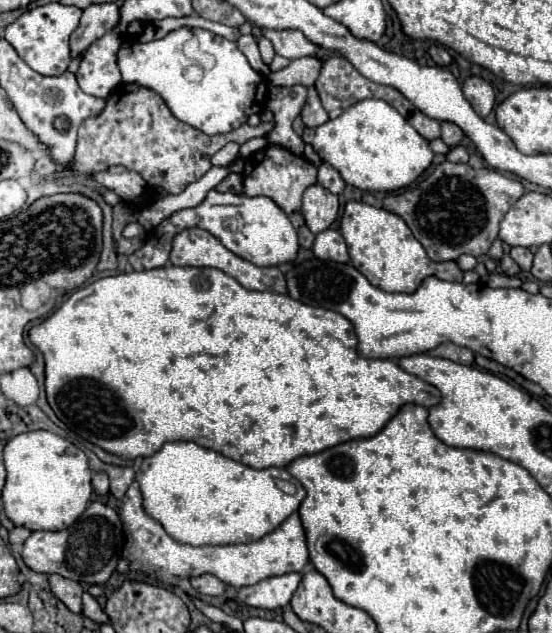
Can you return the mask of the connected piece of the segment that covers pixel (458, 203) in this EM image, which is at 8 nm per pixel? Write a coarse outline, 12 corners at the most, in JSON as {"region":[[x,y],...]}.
{"region":[[445,161],[387,195],[433,261],[485,255],[519,179]]}

